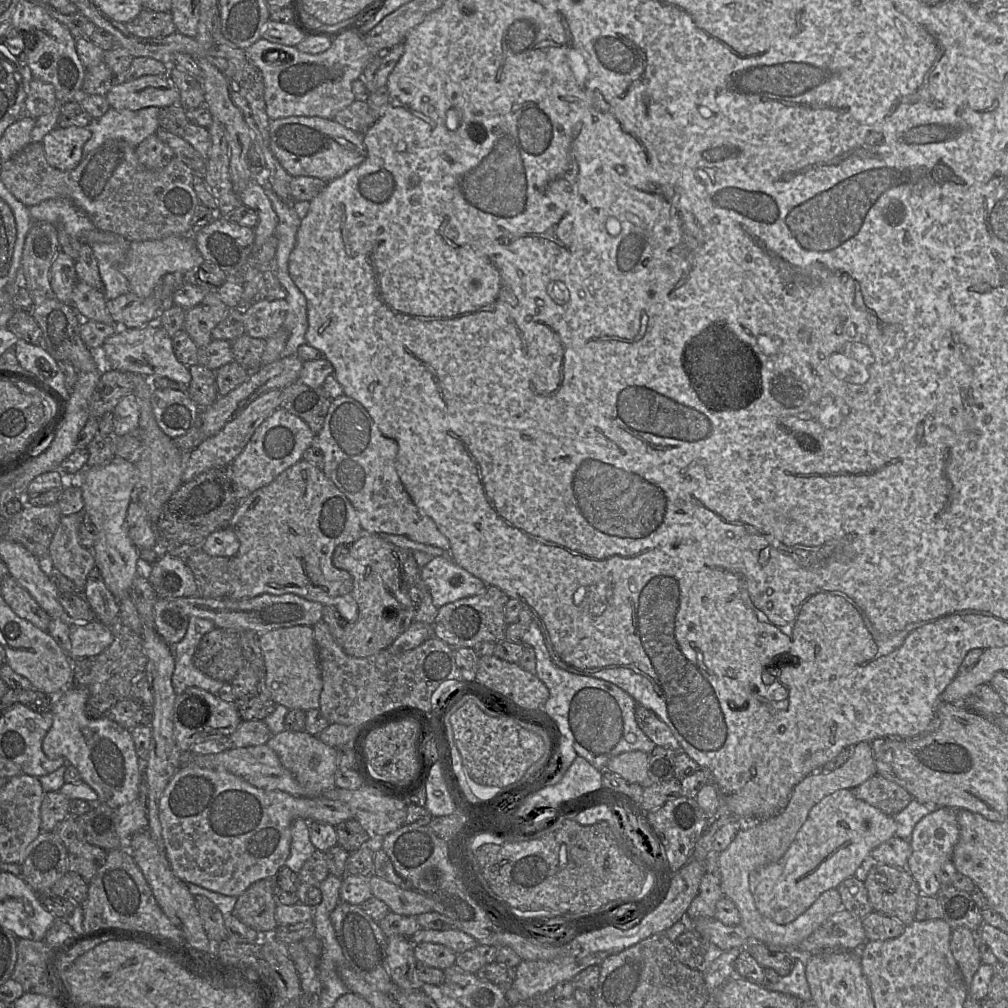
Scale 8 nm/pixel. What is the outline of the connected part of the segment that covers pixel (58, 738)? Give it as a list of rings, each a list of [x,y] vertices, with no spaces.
[[[70,685],[56,696],[52,708],[53,724],[43,739],[42,749],[50,759],[64,757],[79,771],[82,781],[98,795],[98,802],[116,810],[139,796],[142,761],[138,758],[130,730],[103,716],[89,718],[85,708],[89,690]]]

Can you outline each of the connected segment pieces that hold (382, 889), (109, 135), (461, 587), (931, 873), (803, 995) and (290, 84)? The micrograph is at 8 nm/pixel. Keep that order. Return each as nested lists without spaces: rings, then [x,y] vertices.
[[[376,875],[368,878],[372,895],[382,900],[389,910],[404,916],[417,916],[433,909],[430,896],[415,889],[404,890]]]
[[[147,107],[132,111],[110,108],[90,125],[91,137],[83,146],[83,156],[109,139],[120,139],[137,147],[140,142],[160,128],[159,107]]]
[[[437,556],[420,570],[420,581],[429,590],[432,602],[440,608],[459,599],[482,593],[486,584],[450,557]]]
[[[939,807],[923,817],[914,827],[909,843],[911,855],[908,858],[906,869],[918,884],[921,894],[936,896],[942,888],[939,882],[939,871],[943,863],[952,860],[954,846],[959,839],[957,810]]]
[[[806,957],[797,958],[792,971],[780,978],[778,982],[766,982],[761,985],[769,991],[793,995],[802,1002],[812,1002],[812,995],[806,978]]]
[[[359,29],[340,34],[333,39],[329,49],[319,54],[304,53],[295,46],[273,43],[263,38],[244,49],[248,60],[262,74],[266,112],[270,120],[289,116],[333,119],[340,110],[356,100],[352,83],[359,79],[372,59],[381,54],[367,46]]]

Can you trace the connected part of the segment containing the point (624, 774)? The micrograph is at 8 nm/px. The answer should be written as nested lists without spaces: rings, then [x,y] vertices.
[[[638,750],[621,753],[609,760],[606,770],[629,782],[644,784],[648,772],[648,754]]]

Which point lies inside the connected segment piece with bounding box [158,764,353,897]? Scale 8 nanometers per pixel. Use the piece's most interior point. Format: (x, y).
(221, 833)

